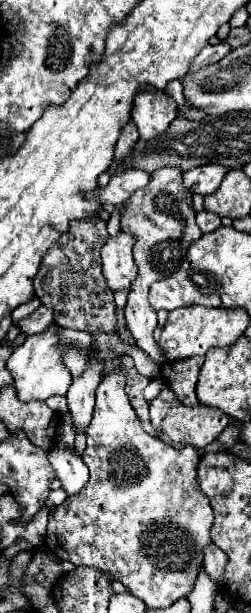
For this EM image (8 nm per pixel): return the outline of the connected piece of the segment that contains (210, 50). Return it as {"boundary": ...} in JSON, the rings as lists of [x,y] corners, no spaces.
{"boundary":[[[224,41],[218,43],[218,45],[206,45],[206,47],[196,55],[196,59],[192,61],[192,69],[190,69],[188,75],[196,73],[198,69],[202,69],[202,67],[206,67],[206,65],[218,63],[218,61],[224,59],[230,51],[232,51],[232,47],[230,47],[228,43],[224,43]]]}

